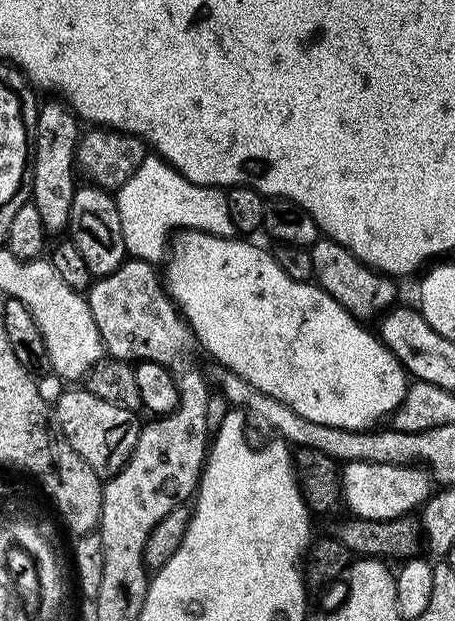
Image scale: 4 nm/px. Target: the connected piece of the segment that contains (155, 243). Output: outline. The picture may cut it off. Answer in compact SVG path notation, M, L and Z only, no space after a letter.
M149 154L144 160L145 157L130 171L134 172L122 182L121 189L119 184L115 192L125 251L132 259L160 261L166 255L175 230L206 232L212 236L234 235L224 191L191 183L156 154Z

